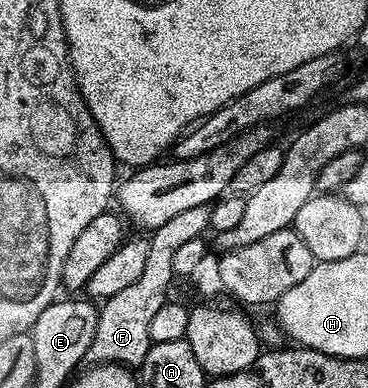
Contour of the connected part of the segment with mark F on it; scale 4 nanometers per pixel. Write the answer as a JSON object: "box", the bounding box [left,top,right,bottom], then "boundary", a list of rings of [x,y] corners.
{"box":[83,206,211,368],"boundary":[[[211,206],[185,208],[177,212],[177,216],[169,216],[165,224],[150,231],[147,243],[149,256],[145,259],[145,269],[137,284],[129,284],[122,292],[102,299],[98,307],[97,328],[93,332],[93,344],[89,344],[89,352],[85,352],[83,362],[88,367],[93,366],[126,366],[128,368],[142,367],[149,348],[153,345],[149,336],[149,324],[153,316],[161,308],[161,304],[169,301],[167,292],[171,281],[176,277],[173,272],[173,255],[181,244],[188,240],[197,240],[208,233],[211,225]]]}

